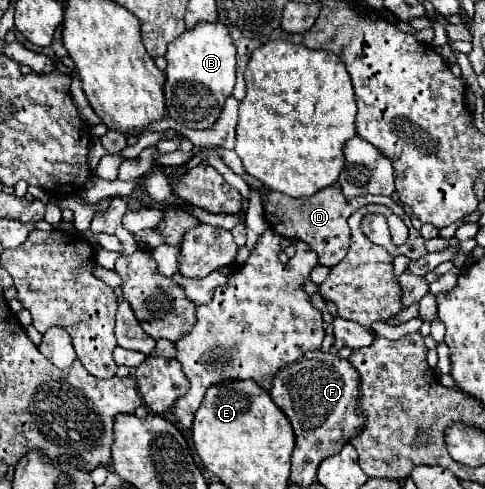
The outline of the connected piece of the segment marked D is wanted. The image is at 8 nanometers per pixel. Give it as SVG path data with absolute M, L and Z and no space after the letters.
M332 183L330 187L318 191L316 195L312 197L306 197L306 199L294 199L294 197L288 197L284 193L276 193L276 191L270 191L270 197L268 201L264 201L264 211L266 211L266 219L272 227L272 231L276 231L278 235L282 237L292 237L292 239L302 239L306 241L316 253L318 253L318 261L324 263L326 267L334 267L336 263L340 263L348 251L348 241L350 241L350 227L346 223L346 219L358 211L360 207L368 205L368 203L382 203L382 205L390 205L390 209L402 217L402 221L406 223L406 227L410 229L410 237L404 245L396 246L388 245L388 253L393 257L398 255L406 255L408 259L420 259L424 257L428 251L426 251L426 239L420 235L420 231L416 231L410 223L410 217L404 213L404 209L397 203L394 203L390 197L374 197L374 195L364 195L364 197L356 197L356 199L346 199L340 191L340 185L338 183Z

